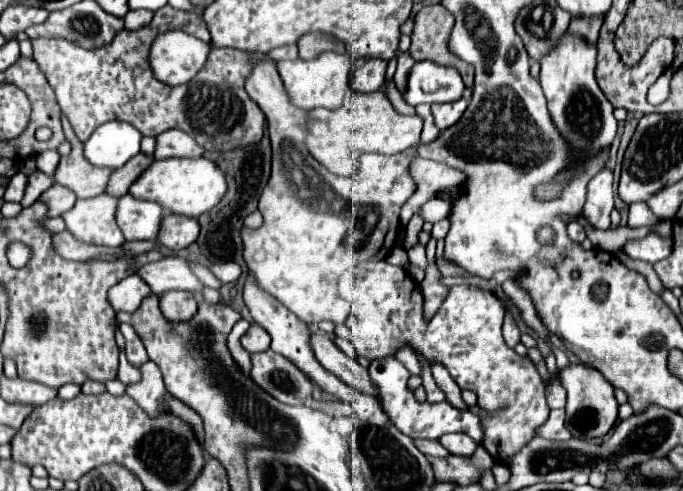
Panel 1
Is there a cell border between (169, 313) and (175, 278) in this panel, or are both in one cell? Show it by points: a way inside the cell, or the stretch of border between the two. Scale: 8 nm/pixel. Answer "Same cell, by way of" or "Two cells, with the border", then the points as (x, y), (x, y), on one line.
Two cells, with the border (158, 296), (160, 293), (165, 293), (166, 291), (182, 290), (191, 293), (191, 296), (194, 296), (197, 299), (197, 302), (199, 302)

